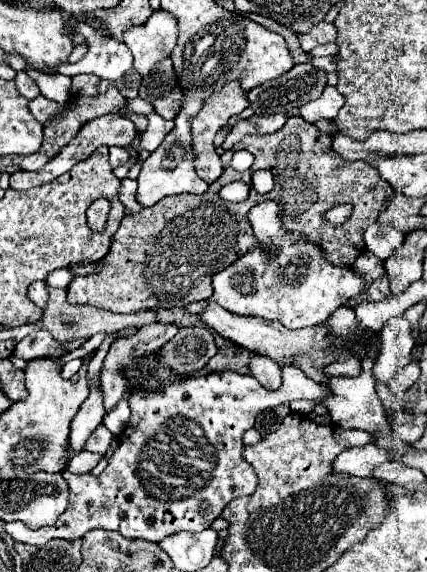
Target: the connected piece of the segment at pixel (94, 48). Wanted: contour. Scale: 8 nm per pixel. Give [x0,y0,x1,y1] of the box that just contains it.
[54,25,132,81]

